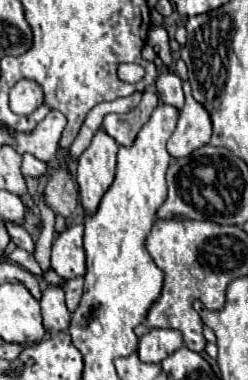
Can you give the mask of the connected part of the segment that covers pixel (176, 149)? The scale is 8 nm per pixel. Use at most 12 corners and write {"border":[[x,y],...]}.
{"border":[[184,83],[186,105],[168,139],[172,157],[210,143],[210,113]]}

